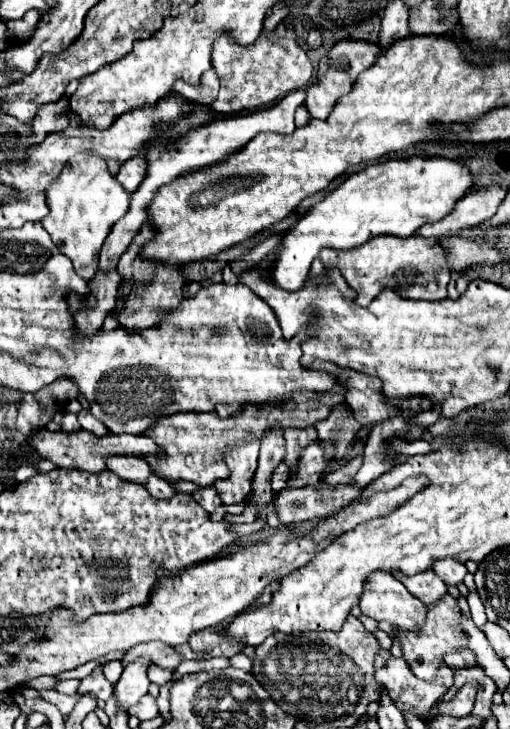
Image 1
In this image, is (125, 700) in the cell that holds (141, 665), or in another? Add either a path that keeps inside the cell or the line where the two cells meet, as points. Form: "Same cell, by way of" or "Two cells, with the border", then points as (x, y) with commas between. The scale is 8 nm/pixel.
Same cell, by way of (132, 683)

